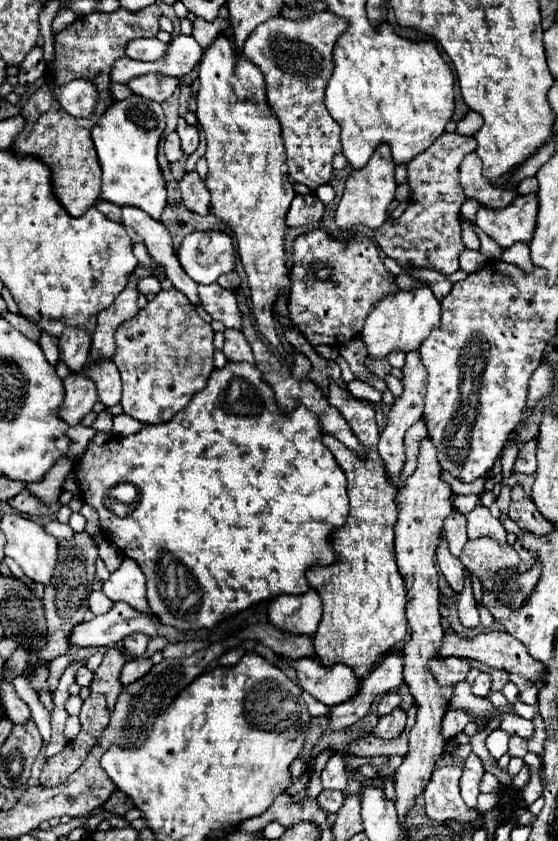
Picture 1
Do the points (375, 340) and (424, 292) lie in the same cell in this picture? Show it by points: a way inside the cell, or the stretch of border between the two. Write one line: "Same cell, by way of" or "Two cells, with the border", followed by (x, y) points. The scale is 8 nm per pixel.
Same cell, by way of (382, 332), (407, 313)

